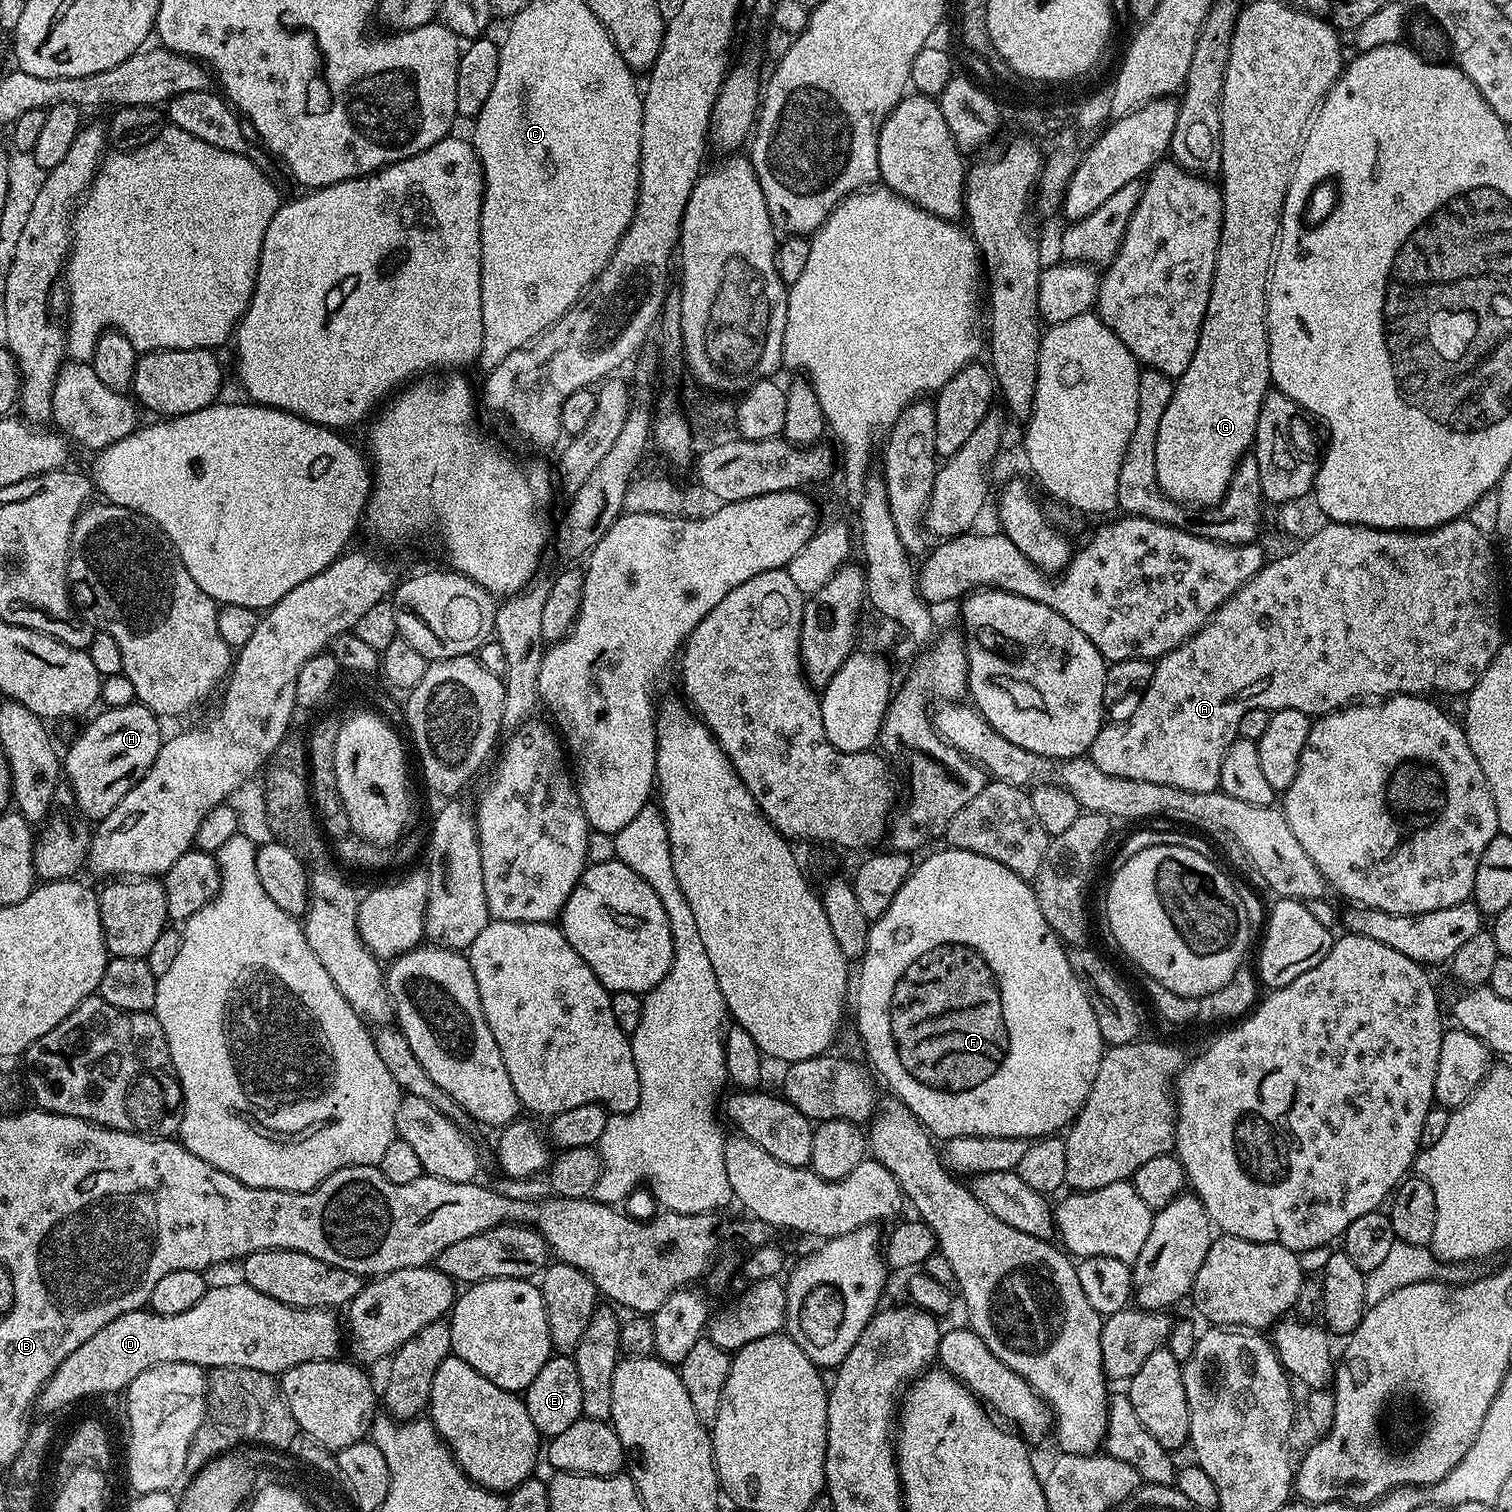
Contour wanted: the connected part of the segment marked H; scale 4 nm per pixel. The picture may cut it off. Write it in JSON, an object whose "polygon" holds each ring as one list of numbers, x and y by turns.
{"polygon":[[120,702,105,708,108,708,105,712,97,711,91,717,93,720,77,734,68,753,65,751,62,756,62,772,66,783,74,790,77,809,92,822,107,818,110,810,130,794,146,770,154,766,162,743,161,721,146,705]]}

